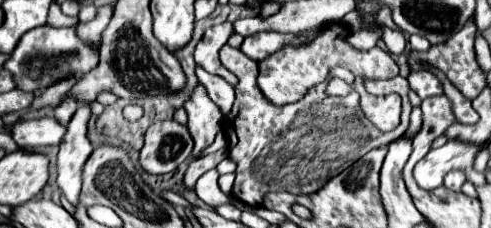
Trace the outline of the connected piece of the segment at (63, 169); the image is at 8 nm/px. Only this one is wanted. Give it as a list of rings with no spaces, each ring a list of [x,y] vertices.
[[[81,103],[75,111],[73,119],[67,125],[67,131],[61,141],[59,157],[57,157],[57,185],[67,197],[71,205],[79,205],[81,195],[81,175],[83,167],[93,151],[89,139],[87,139],[87,121],[91,117],[89,103]]]

